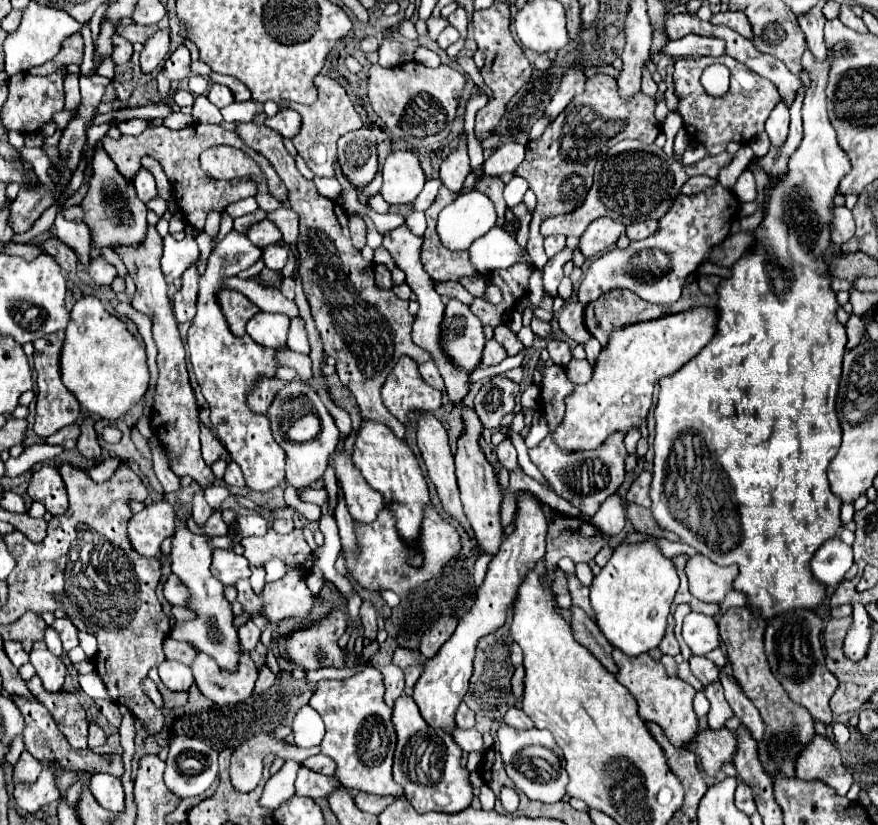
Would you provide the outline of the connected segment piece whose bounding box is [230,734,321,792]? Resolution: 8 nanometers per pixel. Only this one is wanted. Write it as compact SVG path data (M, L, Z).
M258 734L252 736L250 740L242 742L234 754L232 754L232 762L230 762L230 778L236 790L240 792L250 792L258 786L260 778L262 778L262 758L266 754L276 754L280 758L294 758L300 764L321 752L320 746L302 750L298 746L288 746L284 748L282 740L274 740L270 734Z

